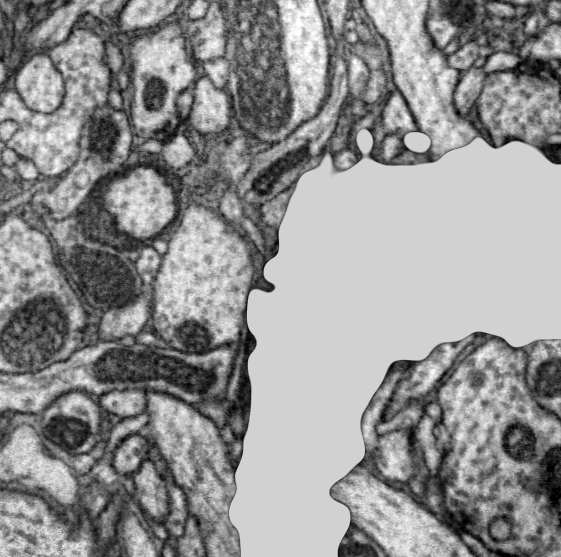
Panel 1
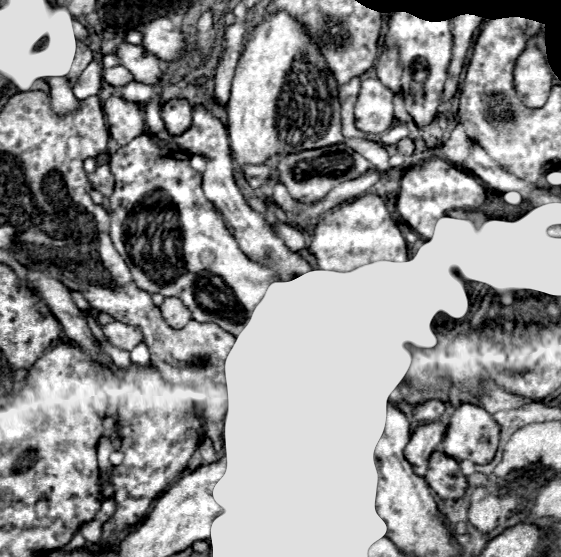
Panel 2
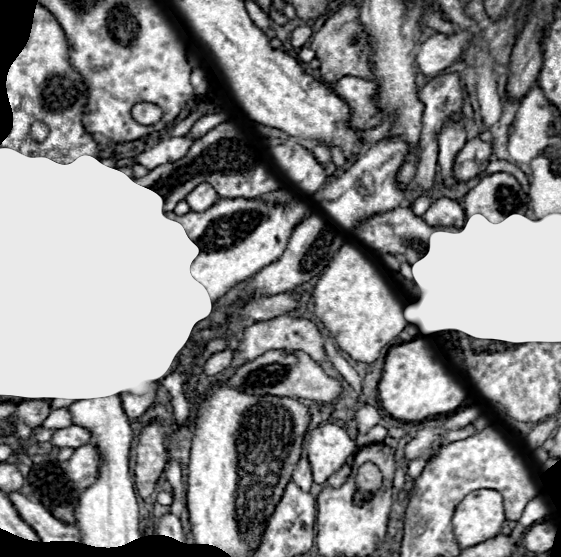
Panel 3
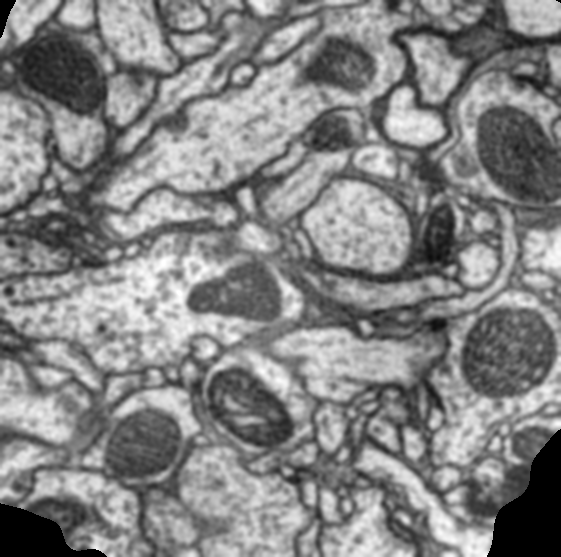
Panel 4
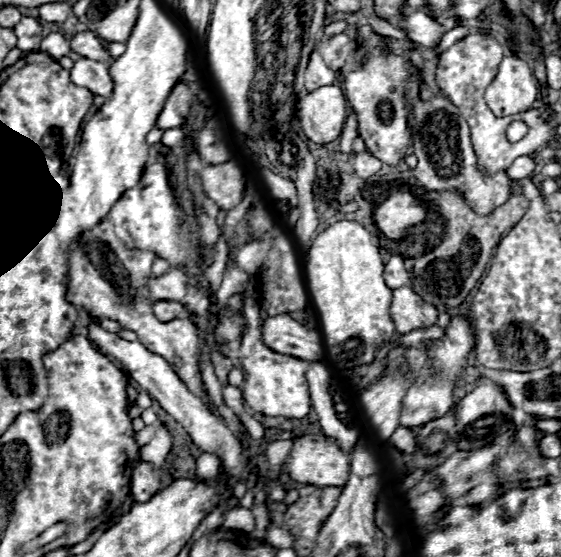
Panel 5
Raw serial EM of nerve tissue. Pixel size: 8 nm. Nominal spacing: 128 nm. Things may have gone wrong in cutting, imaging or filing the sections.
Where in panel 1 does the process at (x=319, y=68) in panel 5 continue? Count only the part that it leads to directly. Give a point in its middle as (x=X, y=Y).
(x=218, y=71)

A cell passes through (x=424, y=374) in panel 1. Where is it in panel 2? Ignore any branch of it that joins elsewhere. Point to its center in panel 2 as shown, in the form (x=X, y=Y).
(x=122, y=336)

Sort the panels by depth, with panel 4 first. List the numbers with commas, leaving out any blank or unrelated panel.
4, 2, 3, 1, 5

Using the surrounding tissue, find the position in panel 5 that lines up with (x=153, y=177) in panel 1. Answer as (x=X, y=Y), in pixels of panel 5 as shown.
(x=390, y=186)

